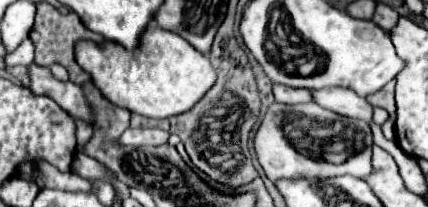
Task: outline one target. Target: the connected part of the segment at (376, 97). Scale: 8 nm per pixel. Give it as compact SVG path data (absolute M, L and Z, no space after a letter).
M394 81L386 83L384 89L380 93L374 93L370 97L366 97L368 101L372 101L372 105L376 107L384 107L384 109L394 109Z

